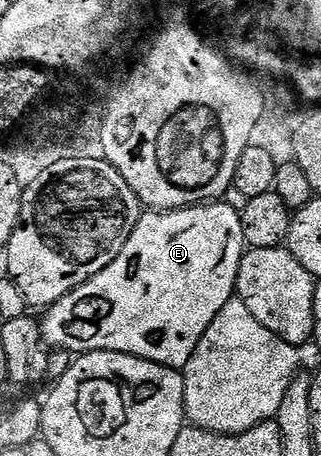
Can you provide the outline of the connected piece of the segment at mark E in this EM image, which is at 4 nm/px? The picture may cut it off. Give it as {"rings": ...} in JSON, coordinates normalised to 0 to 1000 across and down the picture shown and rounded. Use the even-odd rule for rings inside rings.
{"rings":[[[710,441],[614,445],[604,454],[558,454],[548,463],[455,461],[433,487],[427,487],[427,498],[408,511],[396,537],[383,537],[383,555],[371,555],[371,564],[358,564],[352,579],[333,590],[312,594],[296,607],[283,607],[283,616],[246,625],[246,634],[209,643],[209,651],[196,651],[181,664],[168,664],[162,673],[137,684],[137,750],[156,763],[181,761],[190,770],[240,770],[227,774],[355,770],[358,774],[417,779],[511,805],[586,807],[589,794],[601,787],[607,765],[623,757],[626,743],[645,730],[645,721],[664,711],[679,686],[729,654],[738,634],[738,601],[751,588],[751,568],[763,559],[766,548],[769,535],[757,511],[751,463],[720,452]]]}

